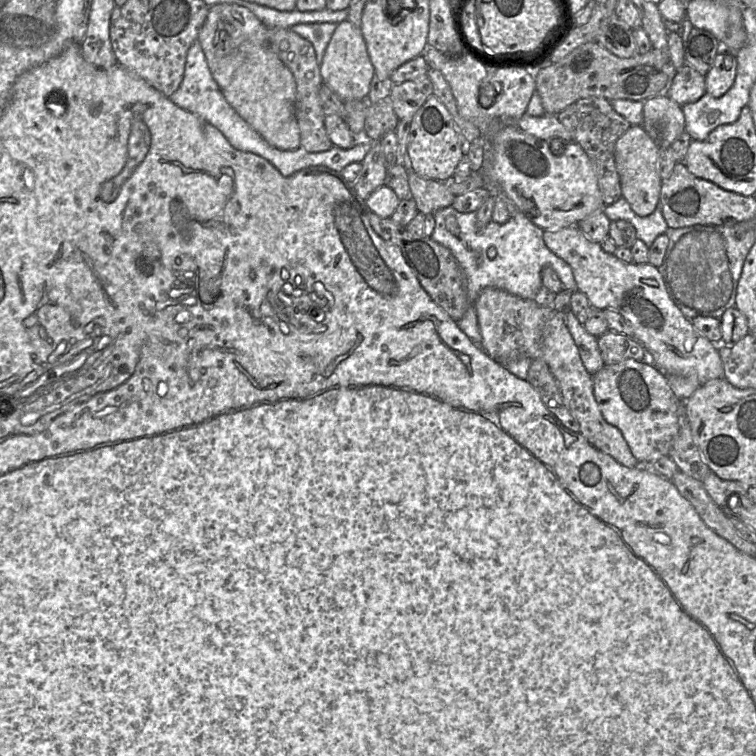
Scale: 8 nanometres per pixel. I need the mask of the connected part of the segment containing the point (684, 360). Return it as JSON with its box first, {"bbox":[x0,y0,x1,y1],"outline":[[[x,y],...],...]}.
{"bbox":[543,225,723,385],"outline":[[[577,225],[556,230],[544,230],[543,239],[546,246],[563,259],[572,269],[577,290],[586,295],[591,307],[620,313],[632,326],[634,339],[646,350],[646,358],[665,376],[678,375],[696,377],[700,385],[707,381],[723,377],[722,361],[718,347],[701,335],[674,304],[665,287],[662,275],[652,264],[625,263],[614,254],[605,252],[600,243],[589,240]]]}

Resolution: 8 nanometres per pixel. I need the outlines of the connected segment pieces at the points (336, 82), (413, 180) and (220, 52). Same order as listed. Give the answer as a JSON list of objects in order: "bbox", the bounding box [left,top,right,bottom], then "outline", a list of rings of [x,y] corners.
[{"bbox":[319,19,375,101],"outline":[[[347,19],[340,22],[333,32],[319,66],[323,83],[342,101],[366,101],[375,70],[369,58],[361,28]]]},{"bbox":[408,170,455,215],"outline":[[[408,170],[408,183],[418,212],[424,215],[434,214],[437,210],[452,205],[455,198],[448,181],[425,178]]]},{"bbox":[198,3,300,150],"outline":[[[221,3],[209,7],[198,41],[212,77],[238,115],[271,146],[294,150],[300,147],[295,116],[296,82],[272,49],[268,29],[248,8]]]}]

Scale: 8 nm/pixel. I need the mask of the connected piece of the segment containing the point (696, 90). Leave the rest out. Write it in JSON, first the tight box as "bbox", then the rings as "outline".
{"bbox":[664,64,705,106],"outline":[[[686,64],[675,71],[664,92],[680,106],[698,101],[705,93],[705,76]]]}

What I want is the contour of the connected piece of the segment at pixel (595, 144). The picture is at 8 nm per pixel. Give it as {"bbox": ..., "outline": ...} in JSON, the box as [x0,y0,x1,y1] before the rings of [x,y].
{"bbox":[556,97,631,204],"outline":[[[600,97],[580,99],[556,116],[571,132],[573,141],[581,145],[592,162],[604,204],[615,203],[622,197],[620,178],[615,164],[615,144],[631,124],[613,109],[609,100]]]}

